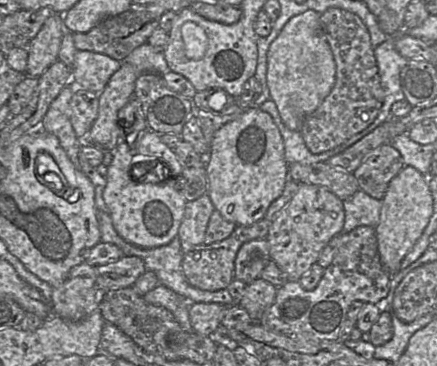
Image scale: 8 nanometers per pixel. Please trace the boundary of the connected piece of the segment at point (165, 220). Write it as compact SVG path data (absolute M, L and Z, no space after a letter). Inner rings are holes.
M147 128L139 132L134 146L120 140L111 151L113 158L106 175L103 200L109 209L112 224L118 235L126 242L142 248L155 248L170 243L176 236L184 217L186 199L182 194L182 166L174 151L165 145L160 134ZM156 162L165 164L170 177L159 183L143 183L131 176L131 170L137 164L150 164L152 170Z

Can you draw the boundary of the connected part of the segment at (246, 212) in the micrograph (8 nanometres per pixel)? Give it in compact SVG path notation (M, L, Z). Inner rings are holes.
M248 107L237 119L223 125L215 134L206 157L207 194L215 209L237 226L250 226L262 219L273 201L283 193L289 178L284 157L284 141L273 118L259 107Z

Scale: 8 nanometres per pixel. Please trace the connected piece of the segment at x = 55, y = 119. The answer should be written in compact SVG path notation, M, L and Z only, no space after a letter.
M64 86L58 96L53 100L41 123L44 130L55 135L74 166L80 169L79 151L80 141L70 122L70 101L73 91Z

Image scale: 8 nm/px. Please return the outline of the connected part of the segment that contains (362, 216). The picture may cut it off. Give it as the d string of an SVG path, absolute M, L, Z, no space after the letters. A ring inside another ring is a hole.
M359 189L350 198L343 201L345 220L343 233L358 226L376 227L380 220L382 200L375 199Z

